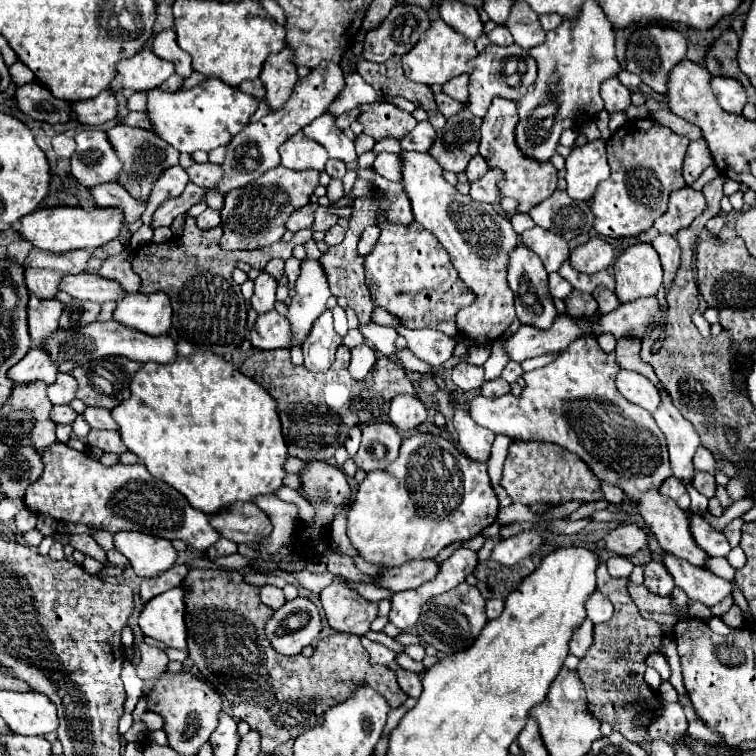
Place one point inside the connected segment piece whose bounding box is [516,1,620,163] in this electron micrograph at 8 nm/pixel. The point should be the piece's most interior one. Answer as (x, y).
(574, 60)

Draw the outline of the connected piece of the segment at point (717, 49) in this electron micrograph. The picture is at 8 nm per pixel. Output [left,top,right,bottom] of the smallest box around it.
[706,29,750,87]

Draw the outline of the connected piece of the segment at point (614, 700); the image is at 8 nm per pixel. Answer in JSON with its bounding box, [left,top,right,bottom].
[578,565,664,743]

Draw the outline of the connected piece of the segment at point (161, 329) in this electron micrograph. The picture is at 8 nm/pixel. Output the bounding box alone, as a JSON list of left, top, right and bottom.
[114,291,172,335]

